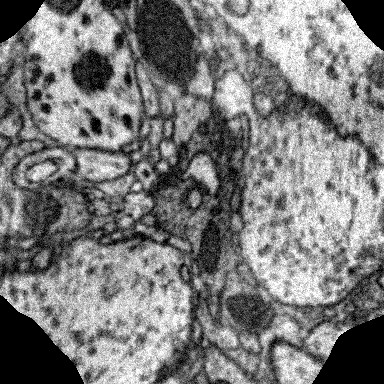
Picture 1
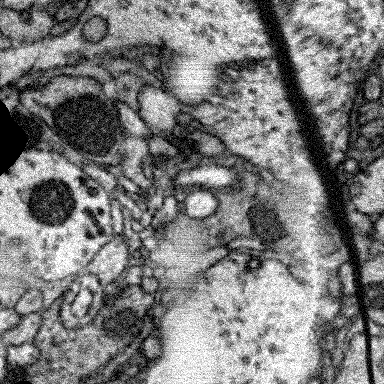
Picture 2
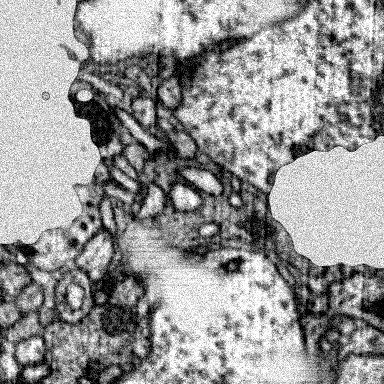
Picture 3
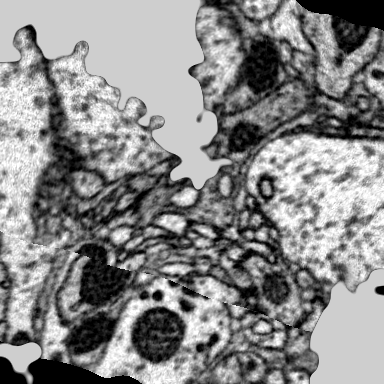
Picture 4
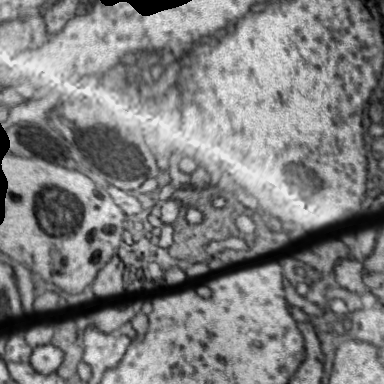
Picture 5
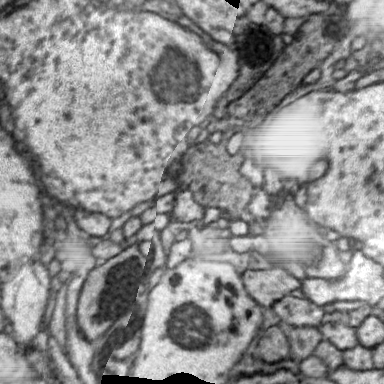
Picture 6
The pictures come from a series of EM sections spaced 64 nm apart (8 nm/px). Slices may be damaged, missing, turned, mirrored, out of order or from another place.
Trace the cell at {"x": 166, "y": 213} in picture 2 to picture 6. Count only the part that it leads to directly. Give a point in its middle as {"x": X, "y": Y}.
{"x": 186, "y": 207}

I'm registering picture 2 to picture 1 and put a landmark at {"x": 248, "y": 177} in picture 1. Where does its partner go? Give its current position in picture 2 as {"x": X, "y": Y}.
{"x": 241, "y": 140}

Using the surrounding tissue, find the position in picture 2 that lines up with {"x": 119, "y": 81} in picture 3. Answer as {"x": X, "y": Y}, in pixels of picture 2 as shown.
{"x": 133, "y": 73}

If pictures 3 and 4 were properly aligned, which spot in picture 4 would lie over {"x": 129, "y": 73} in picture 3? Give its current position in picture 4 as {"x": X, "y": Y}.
{"x": 50, "y": 224}

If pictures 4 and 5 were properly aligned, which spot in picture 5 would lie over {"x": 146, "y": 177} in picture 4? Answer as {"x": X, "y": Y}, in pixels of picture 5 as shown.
{"x": 209, "y": 169}

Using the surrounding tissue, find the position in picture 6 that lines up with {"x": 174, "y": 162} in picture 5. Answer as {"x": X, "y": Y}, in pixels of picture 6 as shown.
{"x": 126, "y": 240}

